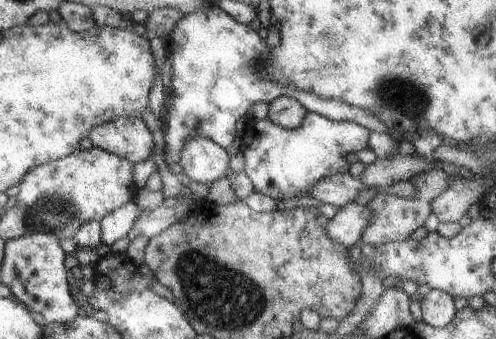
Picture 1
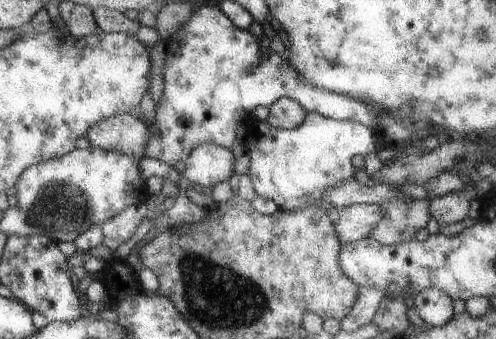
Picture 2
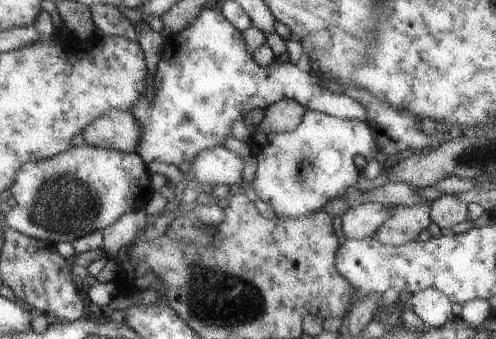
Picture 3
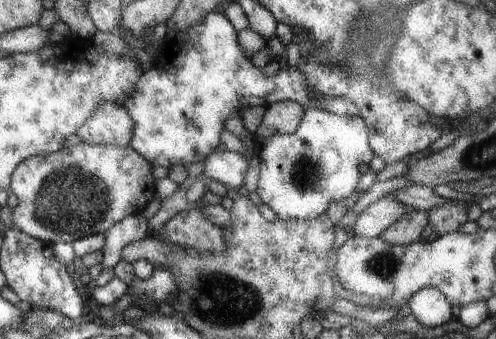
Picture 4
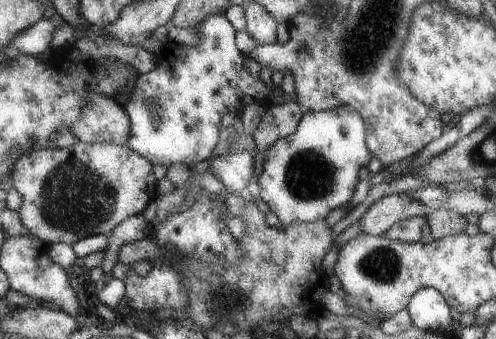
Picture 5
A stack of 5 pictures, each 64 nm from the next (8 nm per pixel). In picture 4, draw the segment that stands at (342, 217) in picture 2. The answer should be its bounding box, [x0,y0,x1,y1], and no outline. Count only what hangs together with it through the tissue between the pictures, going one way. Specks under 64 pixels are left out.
[345,200,409,238]

